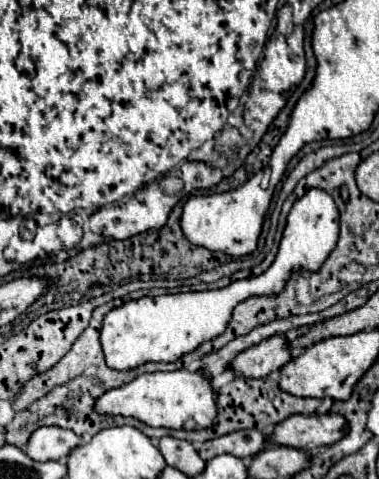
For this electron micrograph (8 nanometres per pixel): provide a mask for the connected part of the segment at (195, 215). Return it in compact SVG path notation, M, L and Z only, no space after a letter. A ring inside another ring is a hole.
M253 177L245 181L241 187L225 191L225 193L211 193L211 195L191 195L183 207L181 215L181 229L185 237L201 245L209 251L221 251L233 257L249 255L257 249L257 239L261 235L263 219L271 203L271 189L261 189L261 179Z

